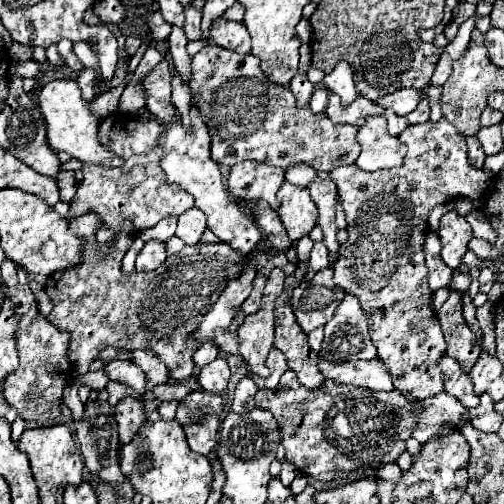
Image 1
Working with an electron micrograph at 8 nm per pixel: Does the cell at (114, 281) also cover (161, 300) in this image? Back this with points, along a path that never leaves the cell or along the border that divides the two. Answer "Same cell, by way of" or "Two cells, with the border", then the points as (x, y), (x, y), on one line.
Same cell, by way of (135, 293)

